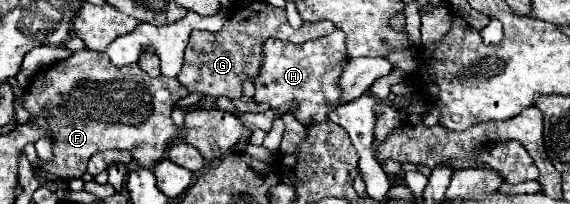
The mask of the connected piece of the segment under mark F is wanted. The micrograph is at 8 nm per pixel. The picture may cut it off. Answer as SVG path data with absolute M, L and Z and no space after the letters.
M84 48L74 52L66 60L40 68L24 92L22 104L32 116L44 116L50 128L54 158L50 162L38 160L40 168L56 176L58 180L70 180L82 178L90 156L102 150L128 150L140 166L152 168L158 160L164 158L166 142L176 134L176 126L170 118L172 106L176 100L188 94L188 90L176 78L150 78L138 64L118 68L110 62L106 54L96 54Z

